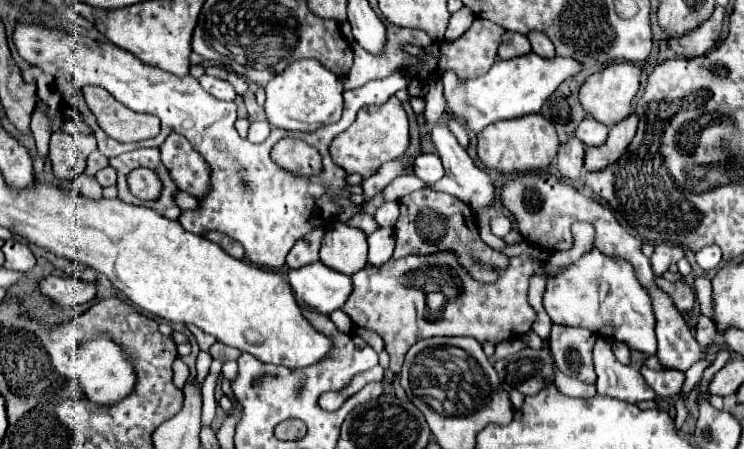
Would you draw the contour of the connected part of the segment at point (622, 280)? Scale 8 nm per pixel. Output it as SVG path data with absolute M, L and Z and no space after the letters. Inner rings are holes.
M592 249L574 265L558 269L558 273L546 277L542 299L552 323L590 329L610 341L624 341L628 347L644 355L656 353L652 297L637 280L632 265L624 259L608 257L602 251Z

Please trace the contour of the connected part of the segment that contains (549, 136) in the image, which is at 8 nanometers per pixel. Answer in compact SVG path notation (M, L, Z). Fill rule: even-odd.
M540 113L516 117L516 119L508 119L508 121L496 121L494 125L488 125L478 135L478 155L480 155L482 163L498 169L502 173L544 169L556 157L558 145L560 145L560 141L558 141L554 125L548 119L544 119Z

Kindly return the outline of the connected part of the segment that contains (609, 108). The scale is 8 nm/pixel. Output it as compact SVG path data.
M612 63L612 65L604 67L602 71L592 73L584 81L584 85L580 87L578 99L588 115L592 115L594 119L612 127L614 123L618 123L630 115L632 99L636 97L638 87L640 87L640 67L636 67L634 63Z

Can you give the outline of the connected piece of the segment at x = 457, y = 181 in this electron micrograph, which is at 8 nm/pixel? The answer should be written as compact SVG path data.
M434 125L430 129L430 137L436 145L436 151L444 163L444 169L446 169L446 175L436 181L436 191L444 191L444 193L450 193L454 197L458 197L460 201L466 201L466 205L470 205L474 211L480 211L480 209L490 209L492 207L492 201L494 201L494 187L490 183L490 177L478 169L474 165L474 161L470 159L470 155L458 145L456 137L450 133L450 129L446 125Z

